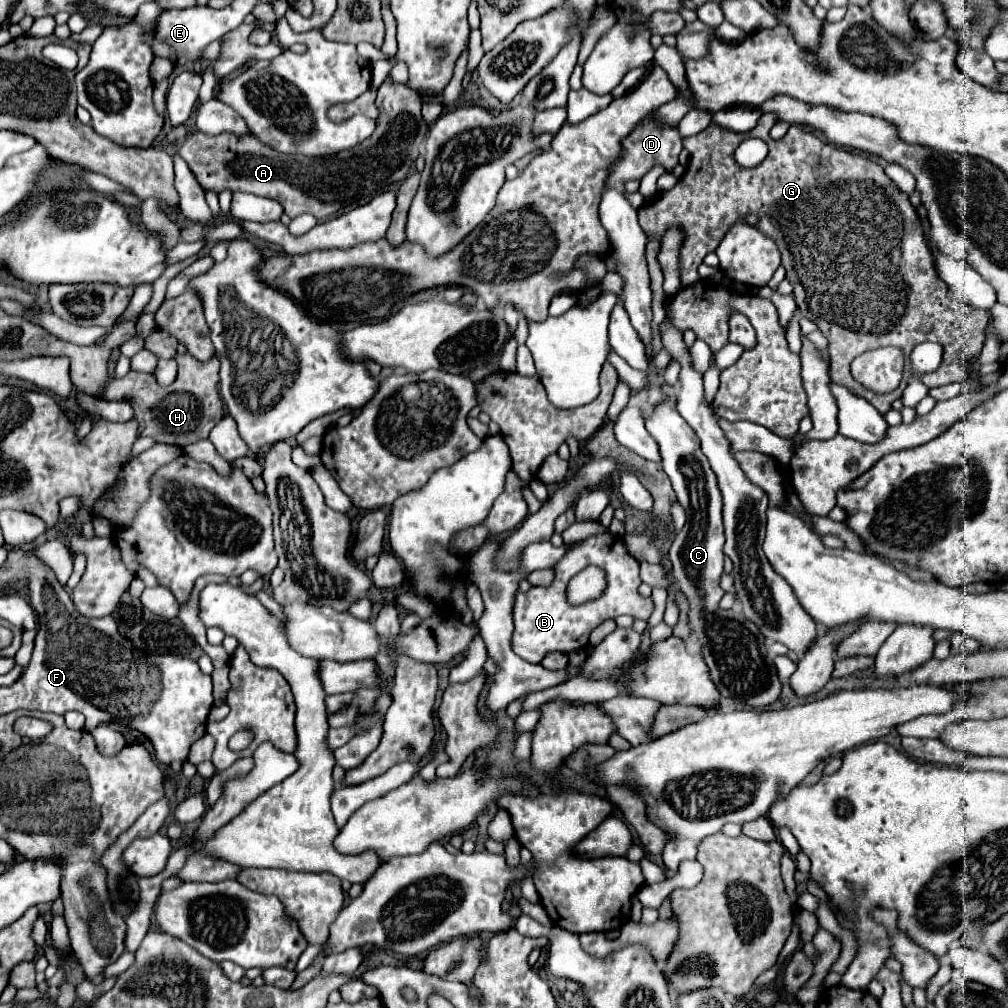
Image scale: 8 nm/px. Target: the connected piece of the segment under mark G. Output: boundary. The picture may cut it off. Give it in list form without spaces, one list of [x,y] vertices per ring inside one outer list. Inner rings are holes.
[[[763,113],[757,127],[747,133],[733,133],[721,129],[719,125],[709,125],[705,131],[685,137],[683,147],[691,153],[685,177],[671,191],[657,193],[647,205],[641,205],[639,225],[647,237],[661,241],[667,229],[679,227],[683,231],[683,245],[679,249],[679,271],[684,287],[697,283],[700,279],[698,267],[709,251],[715,251],[723,235],[733,223],[751,223],[765,231],[781,251],[783,267],[787,269],[787,281],[793,285],[793,295],[797,309],[803,317],[817,323],[819,331],[829,339],[829,363],[831,363],[831,381],[843,385],[851,393],[867,399],[881,415],[885,415],[893,401],[901,397],[909,379],[913,377],[911,351],[915,345],[933,341],[943,347],[943,361],[937,371],[921,375],[921,381],[927,387],[941,387],[955,381],[965,381],[973,375],[981,347],[985,341],[985,327],[991,321],[991,313],[985,309],[973,309],[969,303],[959,303],[957,299],[947,297],[949,287],[941,281],[935,269],[935,257],[923,241],[923,225],[917,217],[915,207],[909,203],[909,197],[895,187],[895,183],[885,175],[883,167],[871,159],[837,149],[833,143],[821,141],[811,131],[803,131],[797,125],[791,125],[787,135],[779,141],[769,137],[769,113]],[[749,137],[757,137],[767,143],[769,153],[763,163],[753,169],[739,169],[733,163],[735,147]],[[897,345],[905,353],[905,371],[901,385],[887,393],[877,395],[859,387],[849,373],[849,363],[867,349]]]

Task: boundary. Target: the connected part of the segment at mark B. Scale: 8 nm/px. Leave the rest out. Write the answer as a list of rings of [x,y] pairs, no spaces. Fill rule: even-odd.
[[[605,531],[599,535],[591,535],[587,539],[581,539],[573,543],[567,553],[561,557],[561,561],[555,563],[553,567],[555,579],[553,583],[545,587],[531,587],[527,593],[517,591],[515,593],[515,603],[513,603],[513,623],[515,631],[511,637],[511,649],[517,653],[521,659],[539,663],[545,653],[549,651],[561,651],[561,653],[571,653],[577,649],[585,649],[589,643],[589,633],[605,619],[613,619],[619,615],[631,615],[635,619],[647,621],[653,613],[653,599],[639,595],[639,561],[627,551],[625,543],[621,537],[615,537],[613,533]],[[587,565],[601,567],[607,575],[607,585],[601,597],[581,603],[581,605],[571,605],[567,601],[567,583],[575,577],[575,573],[583,571]]]

